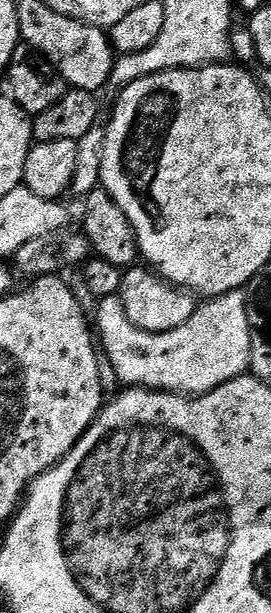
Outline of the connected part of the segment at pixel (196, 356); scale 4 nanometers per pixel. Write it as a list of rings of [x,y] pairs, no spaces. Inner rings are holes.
[[[243,291],[227,292],[225,296],[201,303],[186,323],[178,326],[178,330],[169,332],[138,330],[134,322],[126,318],[119,295],[107,296],[99,301],[98,307],[96,324],[94,320],[98,344],[106,357],[107,367],[108,364],[112,367],[113,374],[124,386],[194,397],[212,392],[249,371],[252,362],[252,325],[248,312],[250,304]]]

